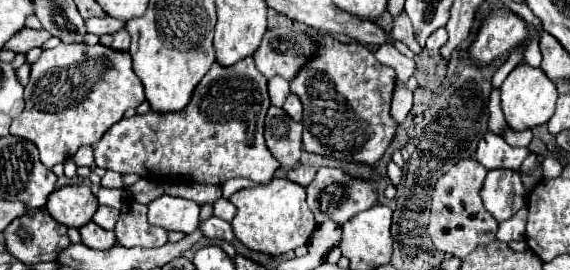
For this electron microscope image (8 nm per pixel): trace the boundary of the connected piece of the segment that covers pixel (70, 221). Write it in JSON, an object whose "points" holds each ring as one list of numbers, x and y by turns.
{"points":[[64,185,50,193,46,209,58,223,80,229,96,213,98,199,88,185]]}

